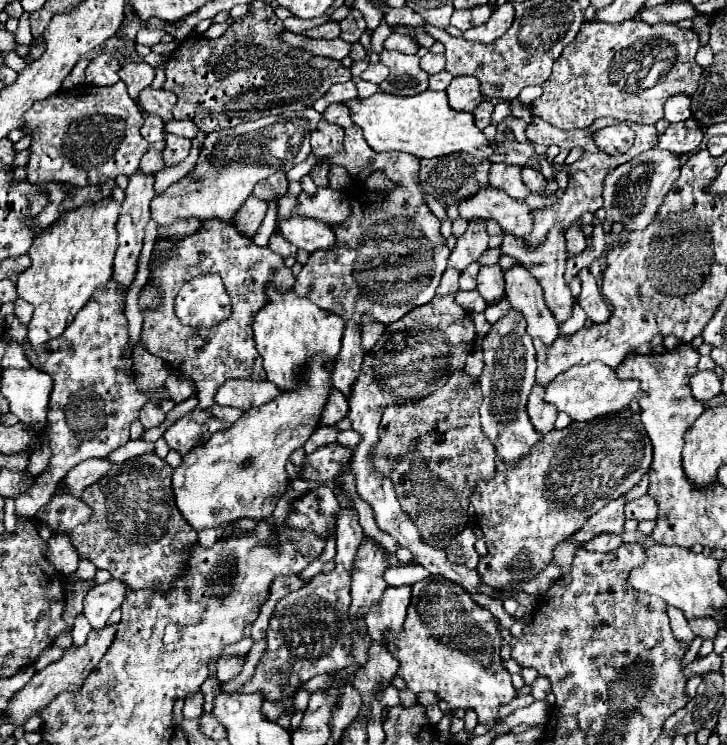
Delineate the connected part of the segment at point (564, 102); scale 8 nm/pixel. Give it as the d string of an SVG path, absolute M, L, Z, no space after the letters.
M638 18L620 24L584 22L574 42L554 62L552 74L548 82L544 82L542 86L544 94L532 102L532 112L536 112L542 120L562 130L588 128L600 116L640 120L640 124L656 124L660 118L664 118L664 102L672 94L696 92L702 74L702 68L694 60L698 48L700 48L698 34L694 30L680 28L678 24L672 22L658 22L656 26L650 26Z

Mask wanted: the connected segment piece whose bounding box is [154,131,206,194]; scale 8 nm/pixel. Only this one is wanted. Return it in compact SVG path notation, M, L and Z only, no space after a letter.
M199 131L196 138L192 139L192 147L188 157L176 166L165 167L155 174L154 191L156 194L164 192L170 185L183 178L193 170L199 156L199 148L202 146L206 134Z

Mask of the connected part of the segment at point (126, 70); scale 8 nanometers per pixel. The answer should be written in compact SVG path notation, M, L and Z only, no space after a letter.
M132 62L132 64L126 64L118 70L118 76L120 80L128 86L128 94L132 100L138 102L138 94L152 84L154 80L154 68L148 66L146 62Z

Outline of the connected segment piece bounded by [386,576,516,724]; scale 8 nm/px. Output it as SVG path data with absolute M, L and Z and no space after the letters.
M430 576L412 586L412 602L408 606L404 634L388 634L386 646L390 654L400 662L398 676L404 678L412 692L430 690L444 698L450 708L472 708L478 714L478 722L494 724L500 706L510 704L510 700L516 698L510 674L500 664L500 642L502 636L496 628L494 616L486 608L478 606L462 586L456 586L448 580L432 580Z

